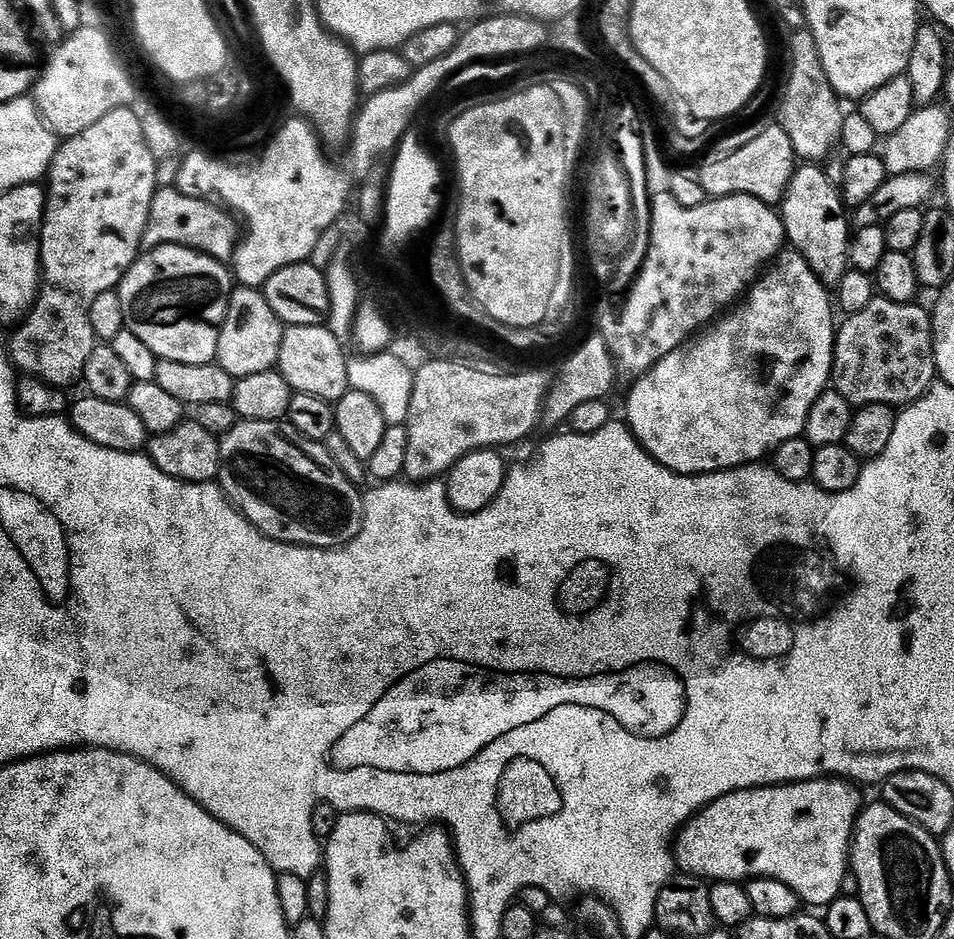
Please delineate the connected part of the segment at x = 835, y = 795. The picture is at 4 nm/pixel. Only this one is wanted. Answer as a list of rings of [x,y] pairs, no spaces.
[[[821,778],[818,780],[799,780],[797,784],[773,784],[771,788],[747,788],[734,794],[726,794],[718,798],[713,804],[707,804],[701,808],[683,828],[679,829],[678,835],[674,840],[674,860],[681,873],[690,876],[699,876],[705,882],[715,882],[717,880],[734,880],[737,882],[747,882],[757,876],[774,878],[778,882],[786,882],[790,890],[805,905],[813,904],[816,910],[823,909],[825,906],[833,904],[836,897],[841,895],[844,884],[844,875],[847,877],[850,872],[850,841],[852,839],[852,830],[856,823],[857,816],[860,815],[862,801],[847,780],[839,778]]]

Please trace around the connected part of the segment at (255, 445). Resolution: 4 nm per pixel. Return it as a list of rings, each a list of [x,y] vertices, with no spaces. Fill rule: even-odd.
[[[240,420],[235,424],[220,440],[220,474],[218,483],[224,489],[224,495],[232,501],[237,512],[242,513],[263,536],[268,536],[271,540],[277,540],[283,544],[298,544],[301,548],[338,548],[342,544],[348,544],[356,537],[364,517],[364,498],[361,489],[356,489],[357,485],[349,480],[348,475],[338,466],[338,462],[334,462],[334,458],[328,453],[327,447],[319,440],[308,440],[284,422]]]

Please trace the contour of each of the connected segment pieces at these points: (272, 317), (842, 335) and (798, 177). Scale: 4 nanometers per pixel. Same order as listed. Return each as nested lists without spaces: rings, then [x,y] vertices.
[[[233,287],[232,297],[226,310],[226,318],[220,327],[215,363],[220,364],[222,370],[226,370],[226,374],[230,374],[234,378],[271,372],[278,364],[280,342],[284,337],[284,330],[285,325],[281,324],[274,312],[270,310],[270,306],[266,302],[260,288]]]
[[[877,298],[870,302],[870,306],[866,306],[866,310],[862,310],[858,314],[854,314],[853,316],[847,317],[843,322],[844,325],[839,325],[837,334],[836,334],[836,349],[834,350],[834,354],[832,355],[832,378],[831,383],[834,385],[835,391],[838,391],[842,394],[842,398],[846,398],[848,403],[855,406],[856,408],[865,408],[867,404],[890,404],[893,406],[907,406],[916,401],[921,394],[928,390],[928,387],[934,383],[937,379],[936,375],[936,359],[934,358],[934,346],[932,345],[932,318],[929,312],[929,309],[926,307],[919,308],[919,303],[913,302],[910,304],[899,304],[898,302],[890,302],[889,300],[885,300],[883,298]]]
[[[801,163],[792,176],[778,211],[784,221],[787,243],[795,252],[802,254],[802,258],[806,258],[810,270],[814,270],[816,277],[825,286],[835,286],[850,270],[848,263],[850,216],[833,177],[831,180],[815,163]]]

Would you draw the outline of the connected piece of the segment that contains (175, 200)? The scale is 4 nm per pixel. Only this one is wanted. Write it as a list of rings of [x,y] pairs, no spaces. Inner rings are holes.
[[[175,186],[157,187],[144,236],[140,239],[141,249],[160,248],[163,244],[177,244],[183,248],[193,248],[196,252],[203,252],[205,256],[212,256],[216,260],[231,261],[234,251],[232,228],[228,220],[214,208],[207,199],[196,196],[186,196]]]

